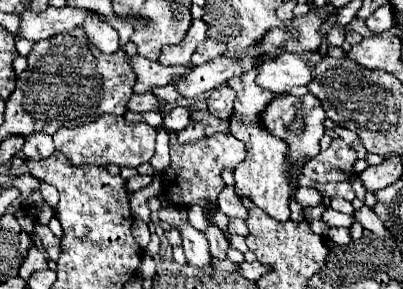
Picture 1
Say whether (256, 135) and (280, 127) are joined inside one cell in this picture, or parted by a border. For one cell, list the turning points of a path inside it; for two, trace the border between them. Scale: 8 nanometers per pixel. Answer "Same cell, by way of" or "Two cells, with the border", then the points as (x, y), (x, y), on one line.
Two cells, with the border (269, 102), (260, 114), (260, 124), (270, 134), (276, 136), (277, 139), (283, 140), (288, 145), (287, 154)

